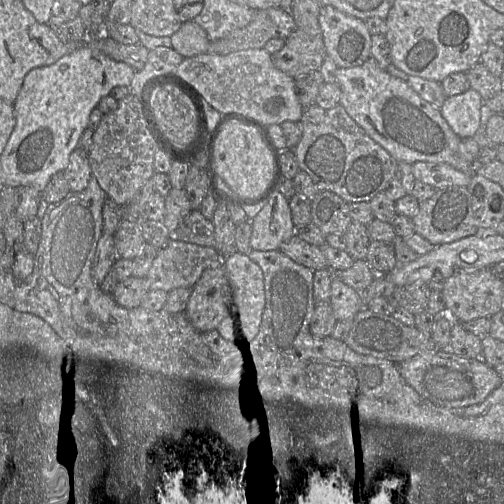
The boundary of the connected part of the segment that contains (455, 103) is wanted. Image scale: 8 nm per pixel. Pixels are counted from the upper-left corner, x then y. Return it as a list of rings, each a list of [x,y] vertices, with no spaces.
[[[469,88],[461,94],[446,97],[440,111],[460,139],[472,138],[479,132],[483,102],[480,94]]]

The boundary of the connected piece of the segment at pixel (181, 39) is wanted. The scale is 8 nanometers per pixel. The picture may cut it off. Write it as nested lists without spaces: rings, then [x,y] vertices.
[[[194,20],[182,23],[170,37],[172,48],[184,58],[190,58],[209,51],[207,32]]]

